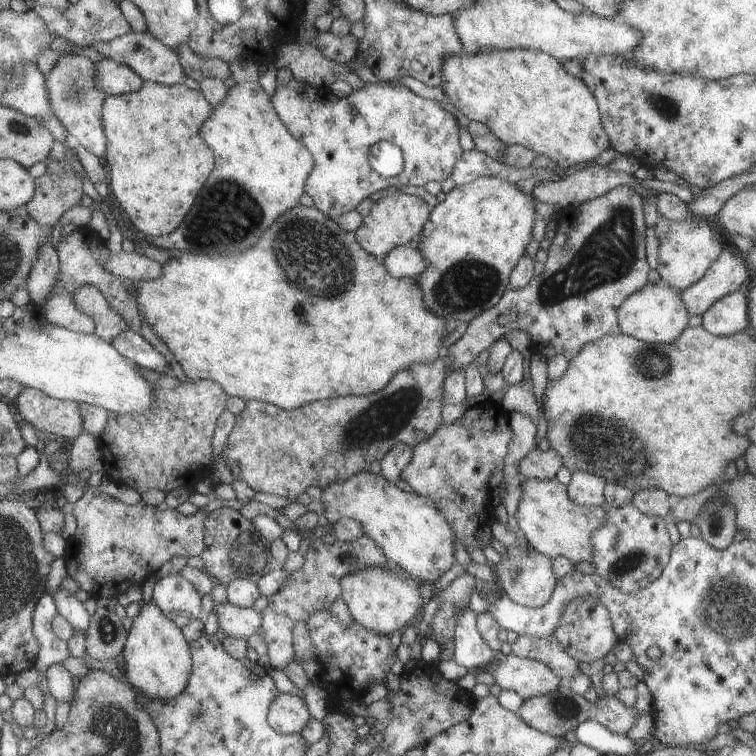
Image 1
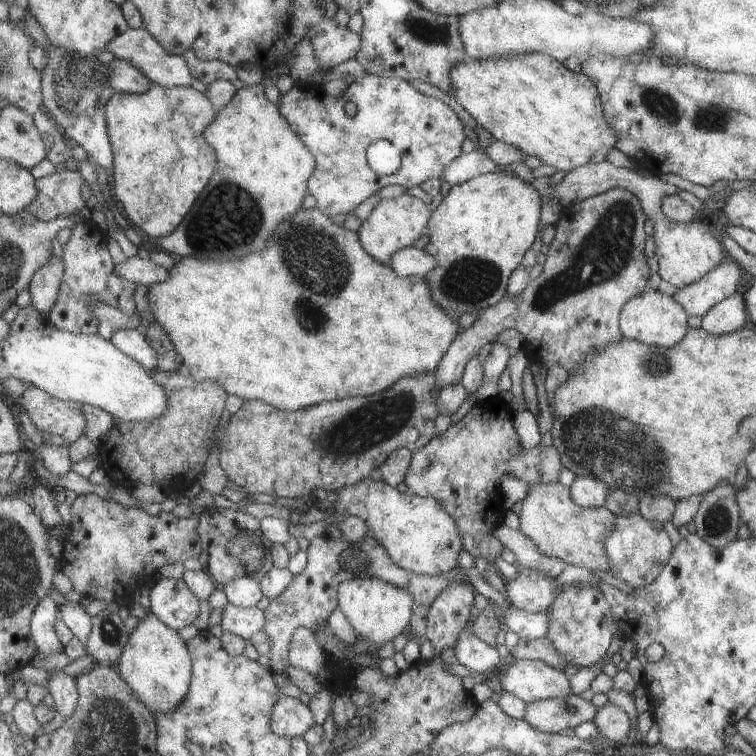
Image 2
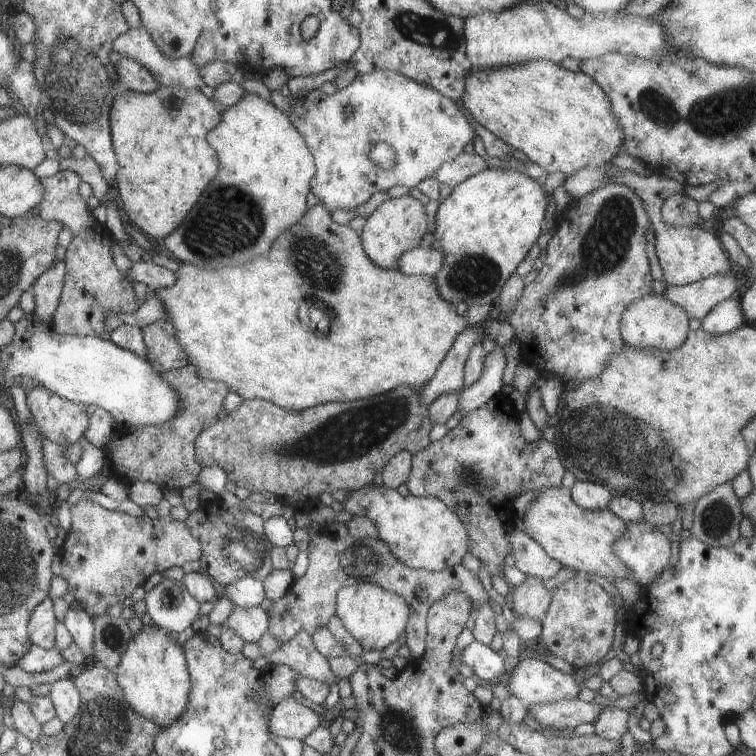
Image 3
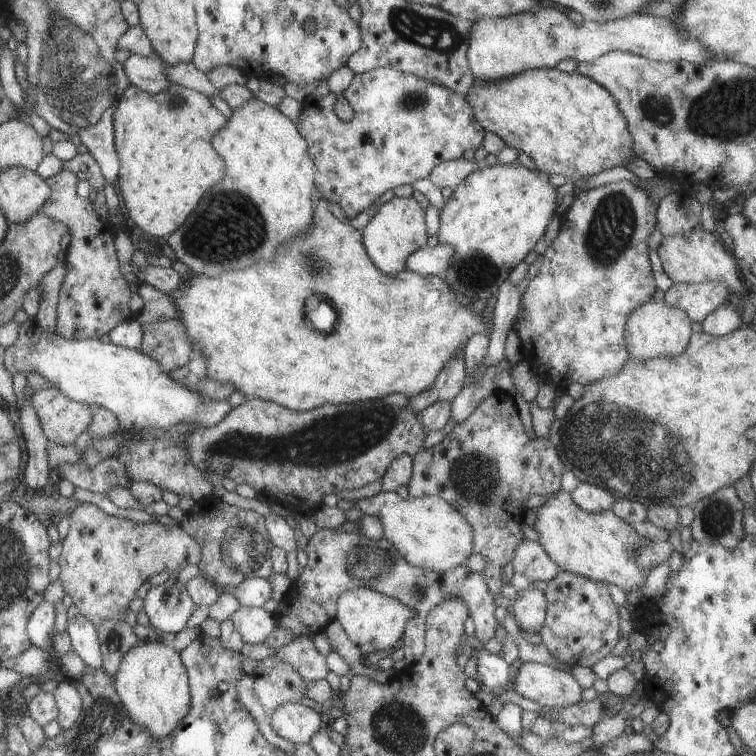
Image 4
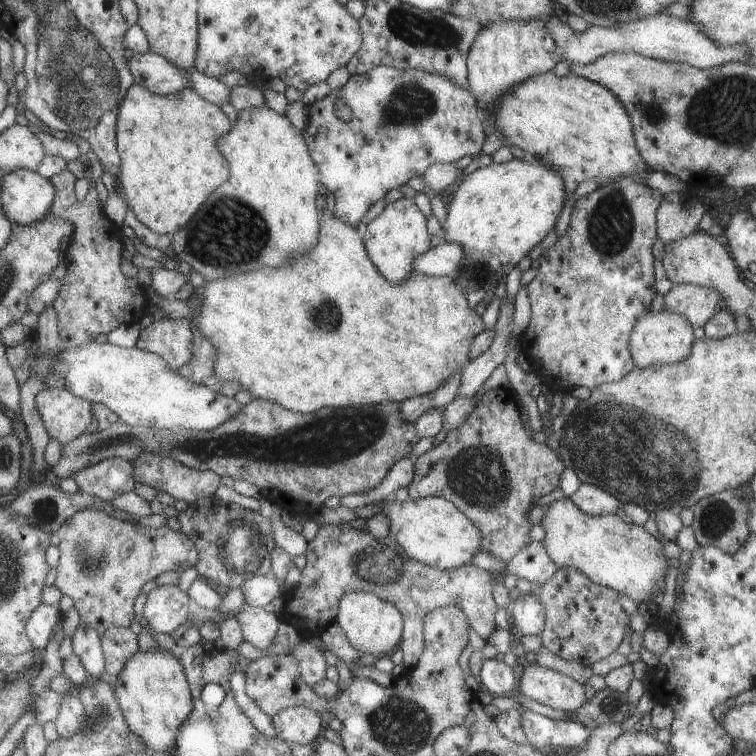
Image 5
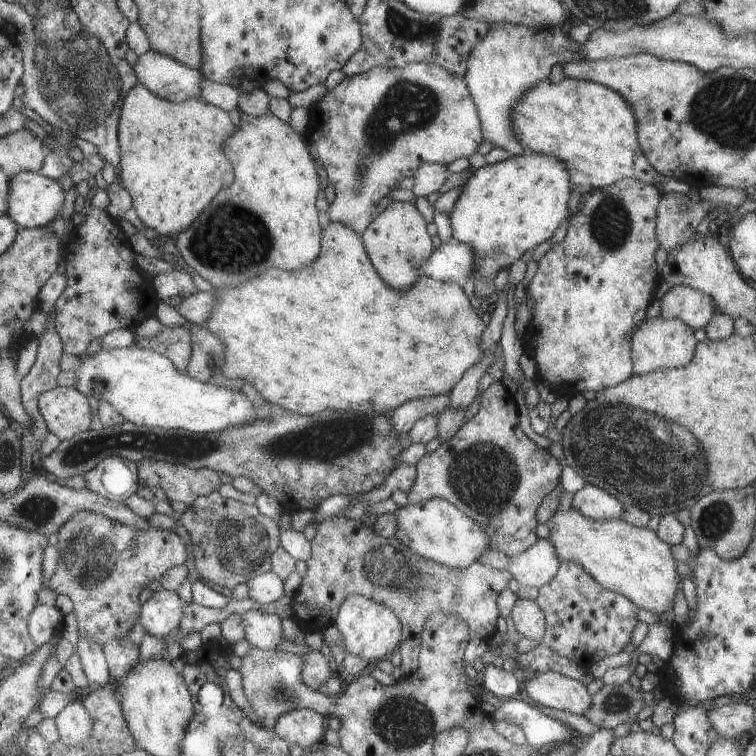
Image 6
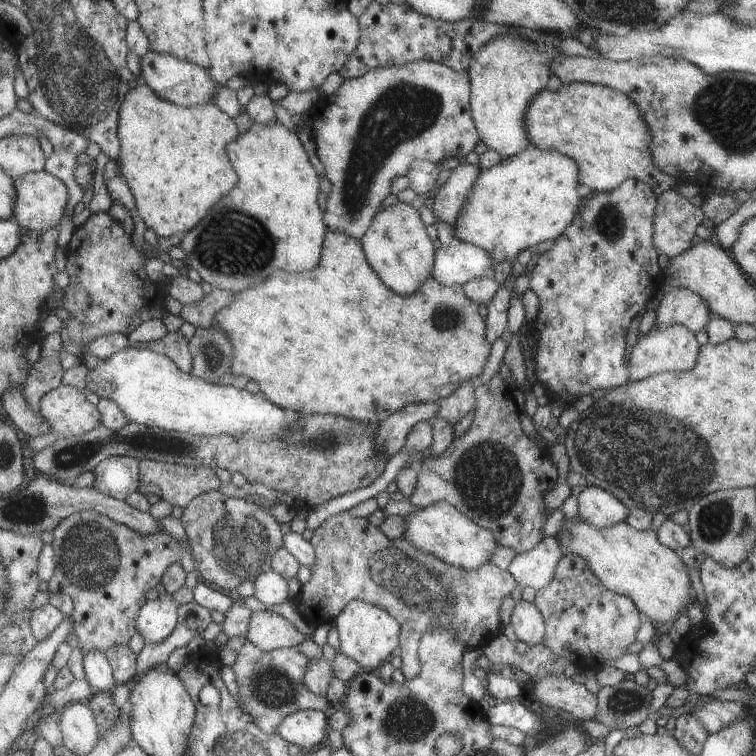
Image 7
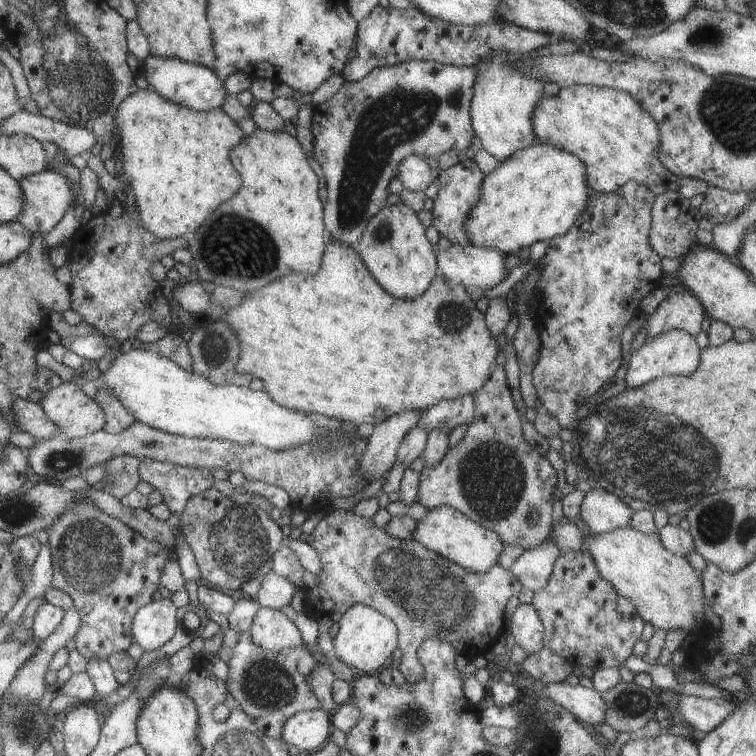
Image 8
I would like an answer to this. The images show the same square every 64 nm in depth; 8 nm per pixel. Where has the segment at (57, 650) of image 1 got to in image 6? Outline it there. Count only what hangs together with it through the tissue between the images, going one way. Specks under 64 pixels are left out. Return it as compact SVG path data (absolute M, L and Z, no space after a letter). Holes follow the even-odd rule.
M53 604L35 606L26 622L35 646L43 645L55 634L55 630L62 624L62 618L61 612Z

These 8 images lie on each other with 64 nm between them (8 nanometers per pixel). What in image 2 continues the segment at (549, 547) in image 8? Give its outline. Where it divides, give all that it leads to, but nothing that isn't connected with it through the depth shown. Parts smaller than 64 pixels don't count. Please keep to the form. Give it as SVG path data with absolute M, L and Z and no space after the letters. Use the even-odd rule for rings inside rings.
M503 522L499 526L495 526L494 535L507 550L513 552L515 563L518 566L543 570L545 574L555 578L566 565L561 558L546 557L544 554L539 554L535 544L527 536L523 536L519 531L512 530Z

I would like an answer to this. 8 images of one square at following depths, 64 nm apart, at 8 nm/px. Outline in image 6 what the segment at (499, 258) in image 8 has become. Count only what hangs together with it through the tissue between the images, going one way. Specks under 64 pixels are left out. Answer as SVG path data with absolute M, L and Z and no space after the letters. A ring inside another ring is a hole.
M451 240L435 248L435 254L431 253L423 262L420 272L441 282L453 280L462 284L470 278L473 268L475 268L473 248Z

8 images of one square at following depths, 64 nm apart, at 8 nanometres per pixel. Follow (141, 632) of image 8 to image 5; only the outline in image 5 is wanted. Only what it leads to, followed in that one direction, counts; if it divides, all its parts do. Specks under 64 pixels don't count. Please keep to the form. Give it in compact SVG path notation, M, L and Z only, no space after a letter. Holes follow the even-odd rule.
M177 584L159 585L146 594L142 618L153 632L169 634L187 620L191 605L190 596Z

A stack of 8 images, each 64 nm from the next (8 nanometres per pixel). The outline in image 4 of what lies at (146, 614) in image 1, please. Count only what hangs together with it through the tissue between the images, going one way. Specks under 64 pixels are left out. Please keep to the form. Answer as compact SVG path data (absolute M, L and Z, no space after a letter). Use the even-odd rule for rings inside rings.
M150 638L147 642L137 642L133 649L122 658L118 672L113 676L114 688L118 692L118 698L122 700L127 715L139 727L149 730L154 735L155 742L163 742L169 734L178 727L179 721L190 712L190 683L188 671L182 662L179 651L174 650L169 643L156 641Z

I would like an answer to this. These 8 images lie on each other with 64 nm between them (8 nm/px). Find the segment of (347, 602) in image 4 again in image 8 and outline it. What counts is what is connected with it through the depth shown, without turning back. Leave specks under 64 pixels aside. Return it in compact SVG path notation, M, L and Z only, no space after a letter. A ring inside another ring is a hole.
M353 604L341 615L341 619L337 622L339 624L337 634L332 639L332 656L359 675L369 675L369 672L379 671L395 648L395 638L397 638L395 632L398 630L395 630L394 623L385 615L375 611L373 607L363 604Z

